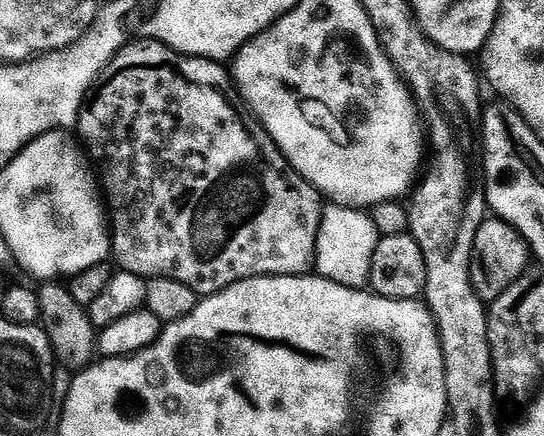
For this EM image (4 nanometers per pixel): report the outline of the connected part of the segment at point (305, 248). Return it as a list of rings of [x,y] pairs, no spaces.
[[[154,39],[148,41],[148,45],[127,43],[116,53],[106,67],[108,74],[115,74],[94,90],[95,98],[93,93],[90,100],[79,110],[77,122],[78,140],[86,156],[93,162],[93,169],[97,174],[106,208],[109,210],[111,252],[114,260],[119,260],[118,268],[128,273],[136,273],[144,279],[171,277],[187,284],[199,295],[210,295],[232,281],[248,276],[297,275],[306,270],[303,268],[312,264],[316,252],[315,244],[323,222],[324,198],[287,162],[285,155],[277,147],[277,143],[273,143],[258,117],[248,109],[232,74],[228,70],[226,73],[223,70],[226,68],[220,62],[211,61],[208,57],[179,53]]]

